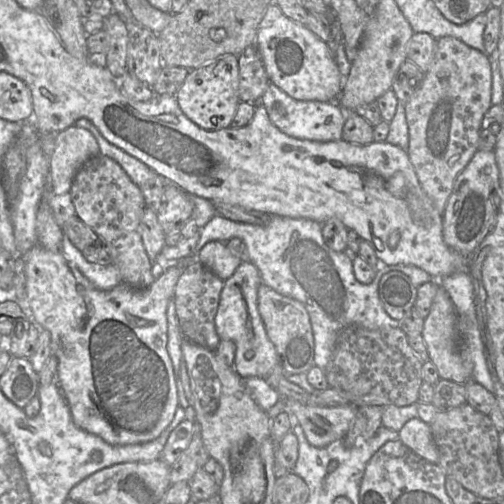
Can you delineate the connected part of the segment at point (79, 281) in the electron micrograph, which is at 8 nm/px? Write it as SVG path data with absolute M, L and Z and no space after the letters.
M36 244L21 258L24 263L29 303L37 323L50 333L52 353L58 359L59 387L68 403L74 423L80 429L99 436L112 445L143 444L158 438L173 421L177 408L180 406L174 368L167 349L167 307L169 302L174 299L176 284L183 273L183 269L179 268L179 263L159 272L153 284L146 289L134 289L126 284L120 284L111 290L101 290L92 284L73 262L67 260L62 251L48 251Z

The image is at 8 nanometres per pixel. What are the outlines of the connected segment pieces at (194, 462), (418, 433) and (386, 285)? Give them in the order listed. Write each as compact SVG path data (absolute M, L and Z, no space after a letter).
M198 421L194 423L194 434L190 445L170 469L171 485L178 482L188 482L197 470L203 468L210 458L202 439Z
M413 418L404 424L399 431L399 440L419 457L438 464L439 453L430 425L420 418Z
M391 271L380 280L379 297L387 314L402 321L415 305L417 287L402 272Z

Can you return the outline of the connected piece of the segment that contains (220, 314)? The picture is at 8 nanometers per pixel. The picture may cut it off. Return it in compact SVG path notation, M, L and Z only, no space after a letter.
M243 259L234 274L224 281L215 316L215 327L220 339L230 340L236 345L234 369L243 379L259 377L265 380L271 373L284 373L281 358L267 336L258 310L258 288L261 284L257 267Z

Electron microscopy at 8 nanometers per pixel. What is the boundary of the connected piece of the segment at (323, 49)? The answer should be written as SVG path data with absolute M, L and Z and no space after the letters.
M270 4L259 25L255 41L270 82L301 101L335 102L340 96L344 78L337 67L327 42L315 36L305 25L283 14L275 4Z

